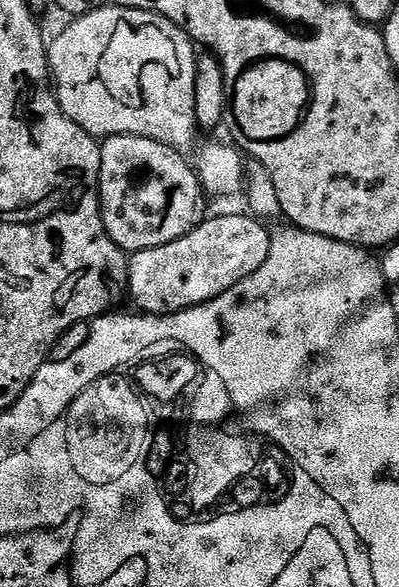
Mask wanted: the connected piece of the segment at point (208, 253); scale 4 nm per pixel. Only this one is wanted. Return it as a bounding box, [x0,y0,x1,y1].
[128,215,271,315]

